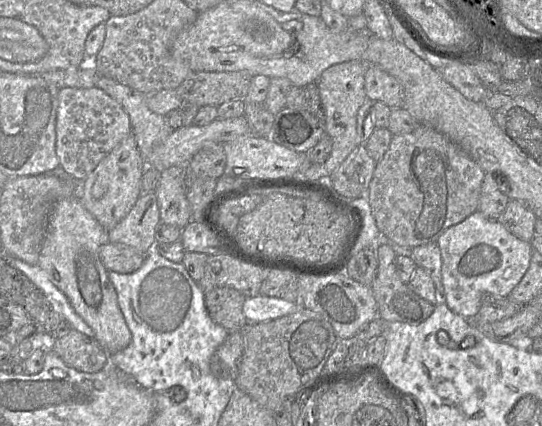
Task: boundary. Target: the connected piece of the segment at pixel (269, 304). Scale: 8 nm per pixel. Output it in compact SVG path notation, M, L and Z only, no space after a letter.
M258 295L246 297L242 310L248 323L260 323L293 314L302 307L299 302Z

